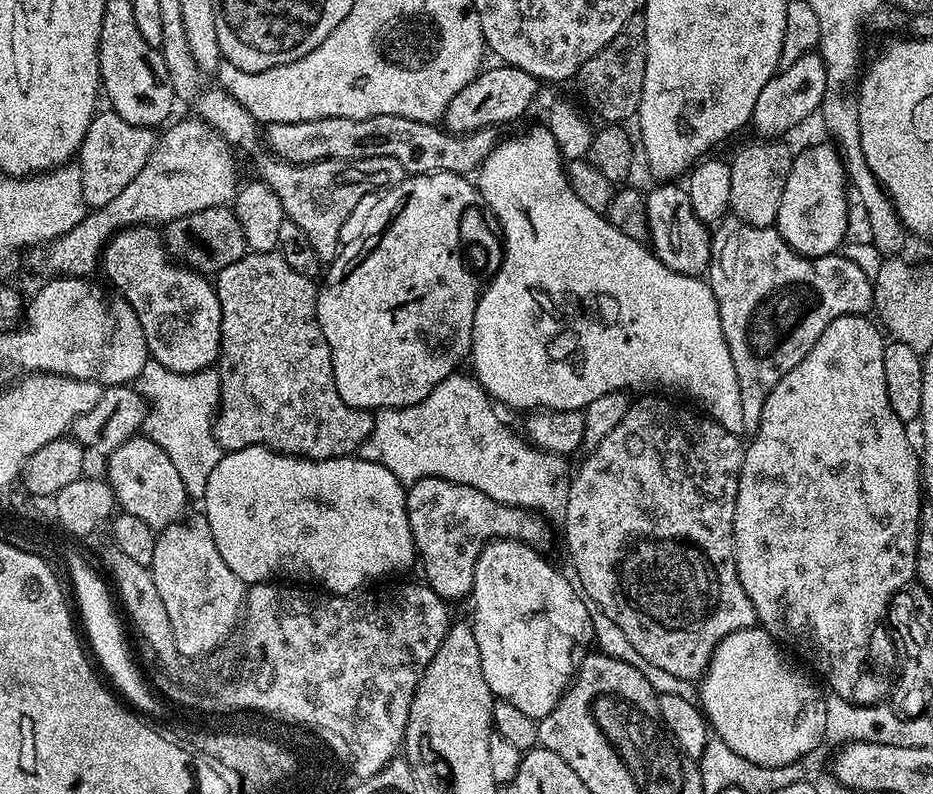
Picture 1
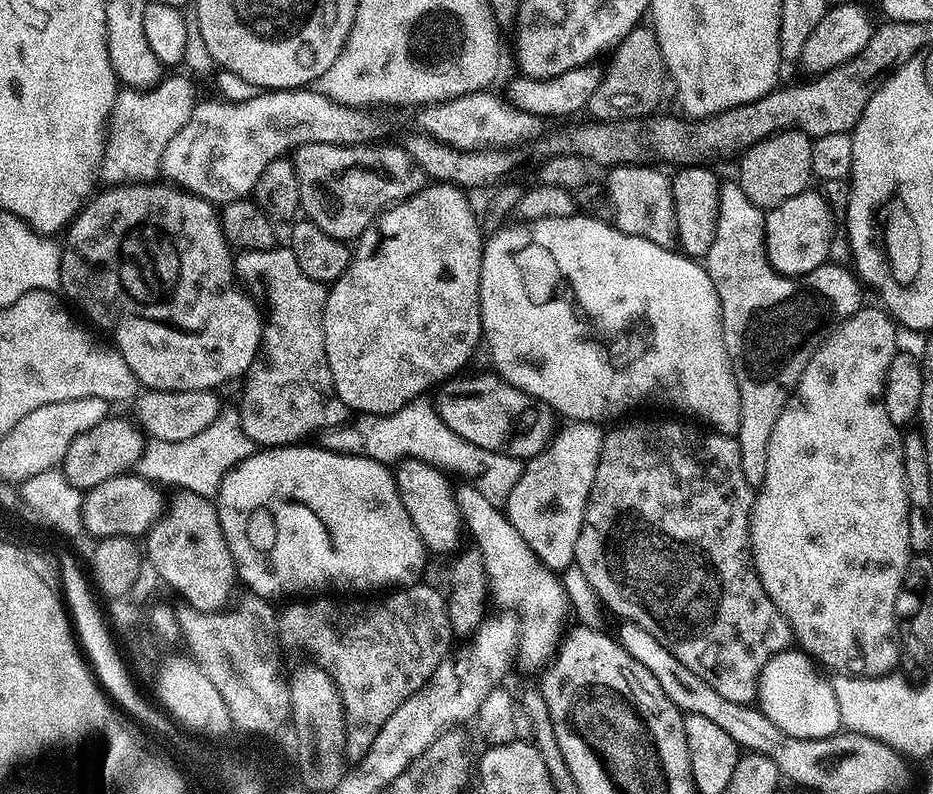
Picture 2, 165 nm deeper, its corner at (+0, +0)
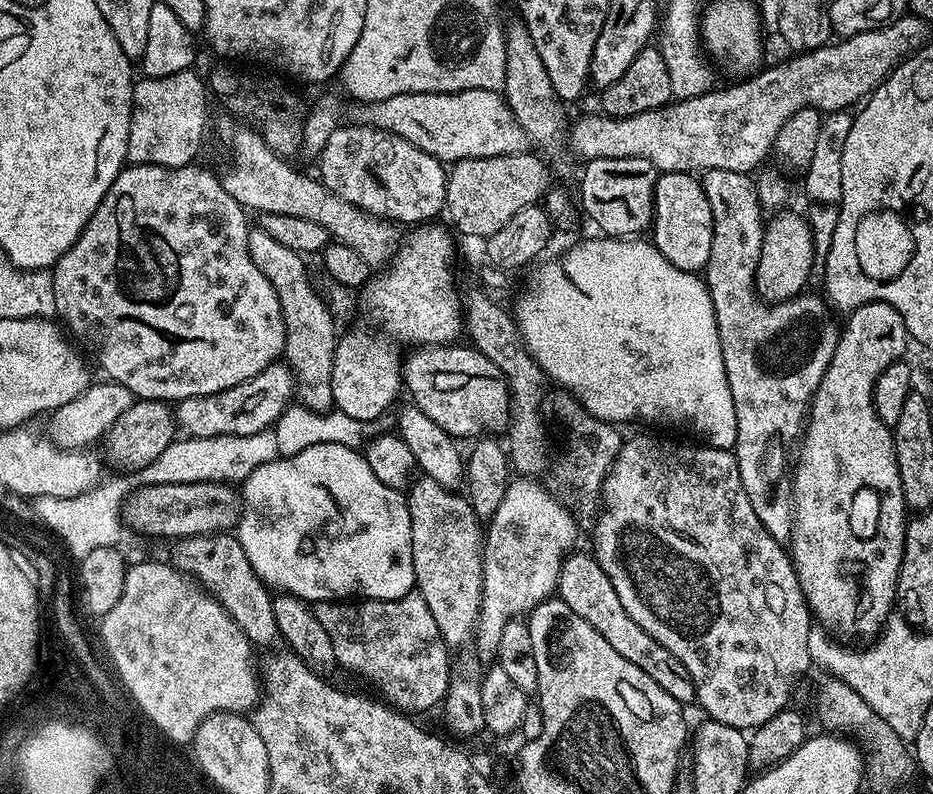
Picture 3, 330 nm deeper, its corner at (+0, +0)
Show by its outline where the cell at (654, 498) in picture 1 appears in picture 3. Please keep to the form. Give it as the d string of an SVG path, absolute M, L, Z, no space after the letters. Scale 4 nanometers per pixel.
M660 436L625 439L608 477L604 479L603 496L604 509L601 510L600 517L596 520L596 529L592 532L591 555L595 556L598 566L602 566L606 578L610 578L610 586L614 586L622 606L626 606L626 614L630 614L630 618L634 618L634 622L638 622L638 626L642 626L642 630L650 634L650 638L666 646L666 650L670 650L670 654L674 654L674 658L678 658L678 662L682 662L682 666L690 670L696 687L696 700L708 711L707 715L726 726L755 730L762 726L762 722L774 718L774 714L789 707L791 680L798 679L807 668L813 667L810 658L810 630L814 626L814 617L808 611L808 603L804 600L791 555L786 551L785 545L773 538L766 526L762 526L756 508L742 486L735 451L707 446L699 448L696 444L679 444L676 440L663 440Z

